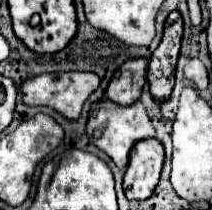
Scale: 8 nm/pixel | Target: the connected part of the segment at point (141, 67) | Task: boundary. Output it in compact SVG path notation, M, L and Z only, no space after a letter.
M147 58L127 60L111 78L105 96L121 106L129 106L139 100L147 76Z

